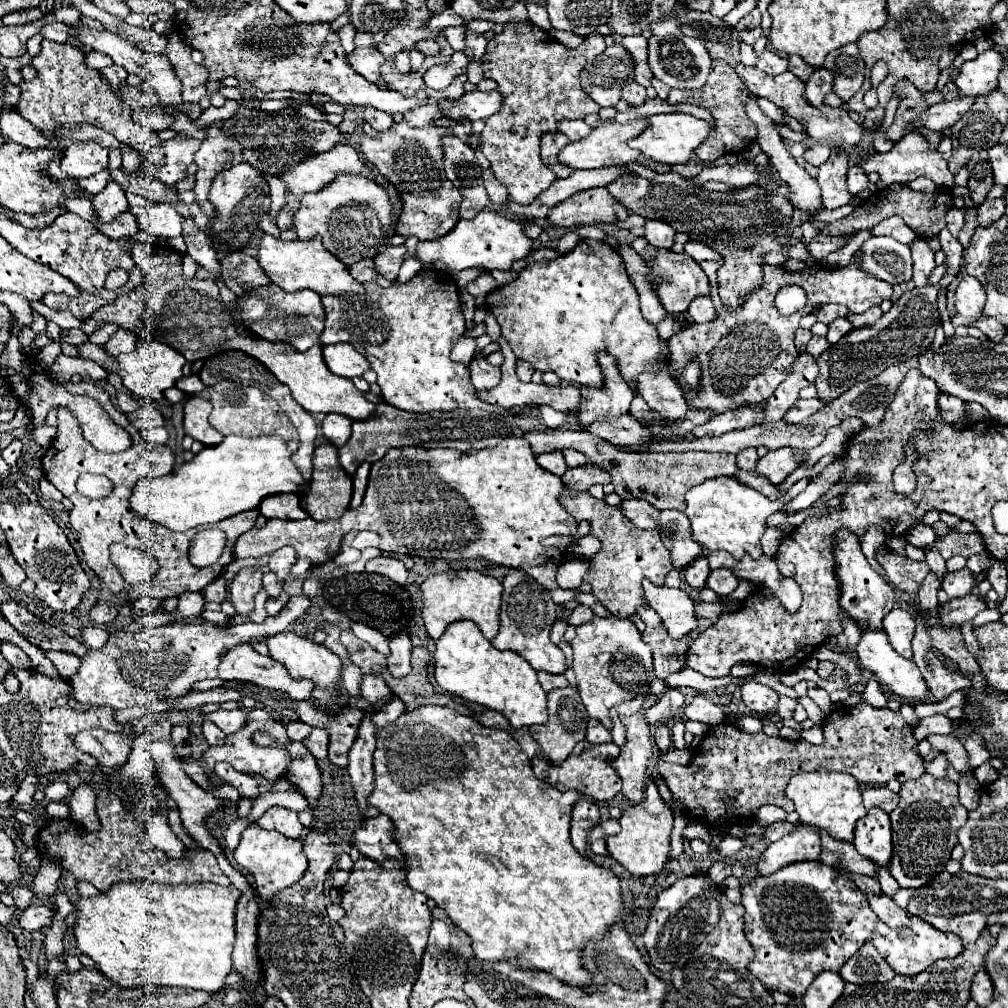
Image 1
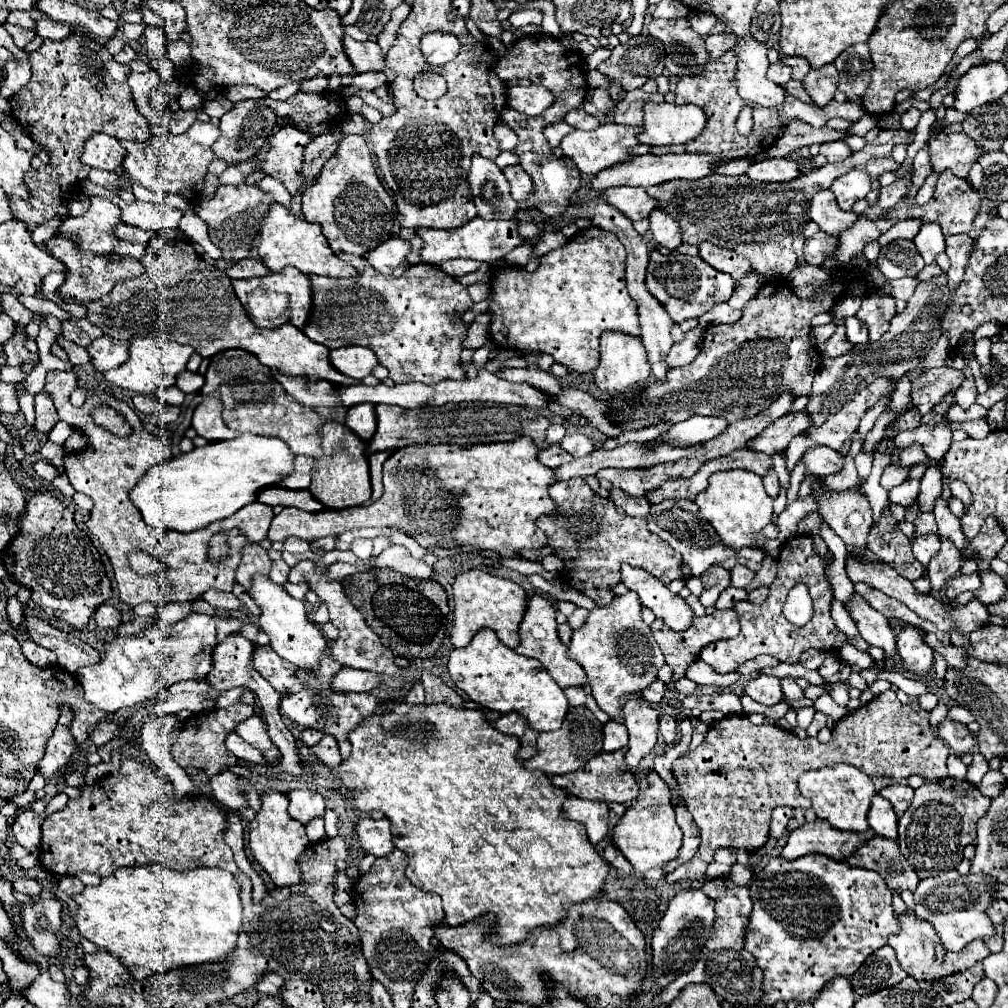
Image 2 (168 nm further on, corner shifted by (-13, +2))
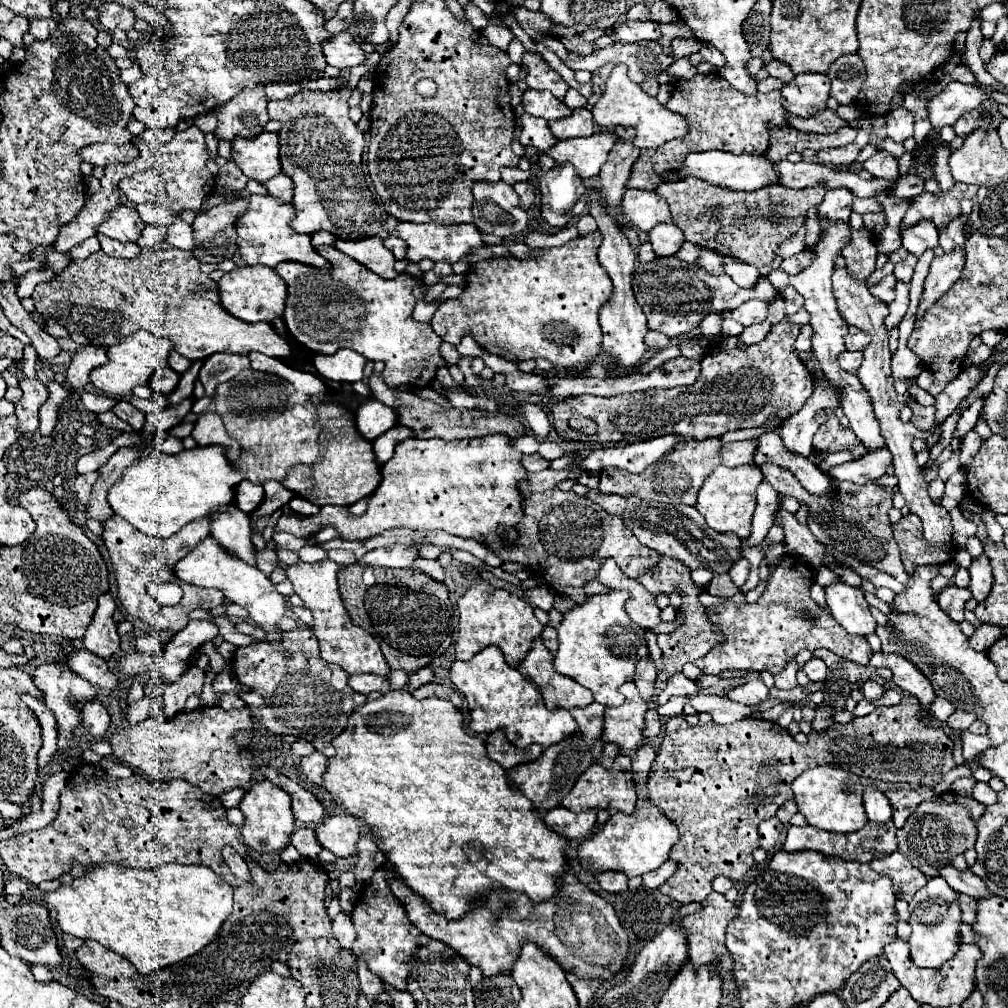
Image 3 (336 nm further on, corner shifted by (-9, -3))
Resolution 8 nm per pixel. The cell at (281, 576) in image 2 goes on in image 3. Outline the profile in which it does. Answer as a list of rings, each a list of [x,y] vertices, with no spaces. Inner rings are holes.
[[[275,550],[257,552],[257,568],[259,568],[263,574],[269,576],[277,566],[279,566],[279,558],[277,558]]]

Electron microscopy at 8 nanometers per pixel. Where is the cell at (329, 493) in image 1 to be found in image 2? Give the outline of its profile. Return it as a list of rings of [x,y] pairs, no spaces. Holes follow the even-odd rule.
[[[337,421],[323,423],[321,439],[323,439],[323,457],[319,457],[317,463],[313,463],[309,491],[329,509],[347,509],[363,505],[371,497],[371,475],[365,455],[367,443],[363,439],[357,439],[357,435],[353,435],[349,427]]]

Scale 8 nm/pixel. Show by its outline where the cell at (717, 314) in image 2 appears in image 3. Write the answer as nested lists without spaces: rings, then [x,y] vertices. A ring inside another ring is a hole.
[[[749,300],[741,304],[739,308],[731,310],[729,314],[733,320],[741,322],[743,326],[751,326],[757,322],[763,322],[767,318],[767,304],[763,300]]]

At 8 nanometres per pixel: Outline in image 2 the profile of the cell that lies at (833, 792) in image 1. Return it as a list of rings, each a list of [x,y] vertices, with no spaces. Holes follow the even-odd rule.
[[[835,765],[817,771],[807,771],[799,777],[799,791],[803,797],[811,799],[813,811],[819,819],[829,821],[841,831],[867,831],[867,811],[871,807],[871,797],[877,793],[873,781],[853,765]]]

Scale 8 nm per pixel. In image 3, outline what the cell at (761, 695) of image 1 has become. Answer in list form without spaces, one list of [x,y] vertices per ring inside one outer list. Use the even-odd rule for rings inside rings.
[[[755,678],[747,684],[741,684],[737,688],[733,688],[727,694],[731,700],[739,702],[739,704],[747,704],[747,706],[759,706],[761,702],[765,702],[769,698],[769,688],[763,684],[761,678]]]

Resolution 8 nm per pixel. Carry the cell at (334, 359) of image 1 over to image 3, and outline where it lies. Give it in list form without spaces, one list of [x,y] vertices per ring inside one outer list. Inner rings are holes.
[[[337,350],[331,356],[315,354],[313,364],[317,372],[335,382],[359,382],[363,380],[363,368],[367,360],[353,350]]]

